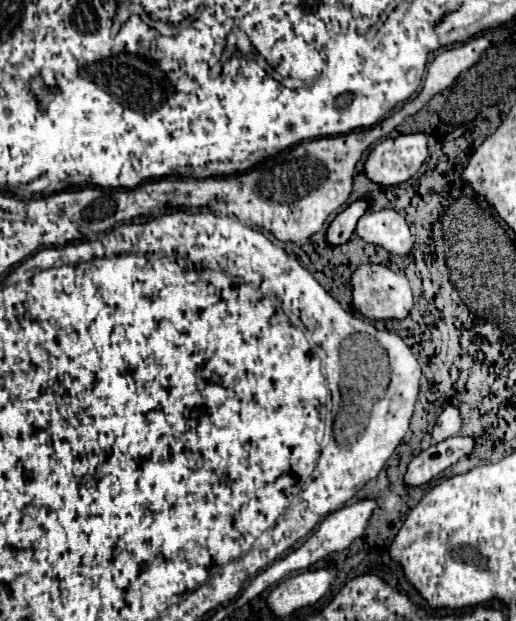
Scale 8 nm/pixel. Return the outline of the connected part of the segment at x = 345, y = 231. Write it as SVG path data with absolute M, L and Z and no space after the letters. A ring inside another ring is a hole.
M360 199L360 201L350 203L342 213L338 213L336 219L330 223L330 227L326 231L328 245L336 247L336 245L348 243L350 237L352 237L352 233L354 233L356 221L366 213L366 209L368 209L368 201Z

